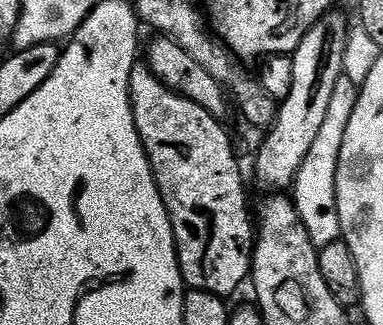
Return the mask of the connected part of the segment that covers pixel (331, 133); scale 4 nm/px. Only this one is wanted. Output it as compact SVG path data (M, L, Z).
M349 75L335 79L335 88L331 90L331 100L323 118L319 131L307 155L303 155L303 163L299 163L299 171L293 177L291 196L293 206L311 239L318 247L338 240L341 237L339 223L339 207L335 195L335 167L339 163L339 147L343 147L343 131L347 131L347 119L351 119L351 111L355 111L359 85Z

